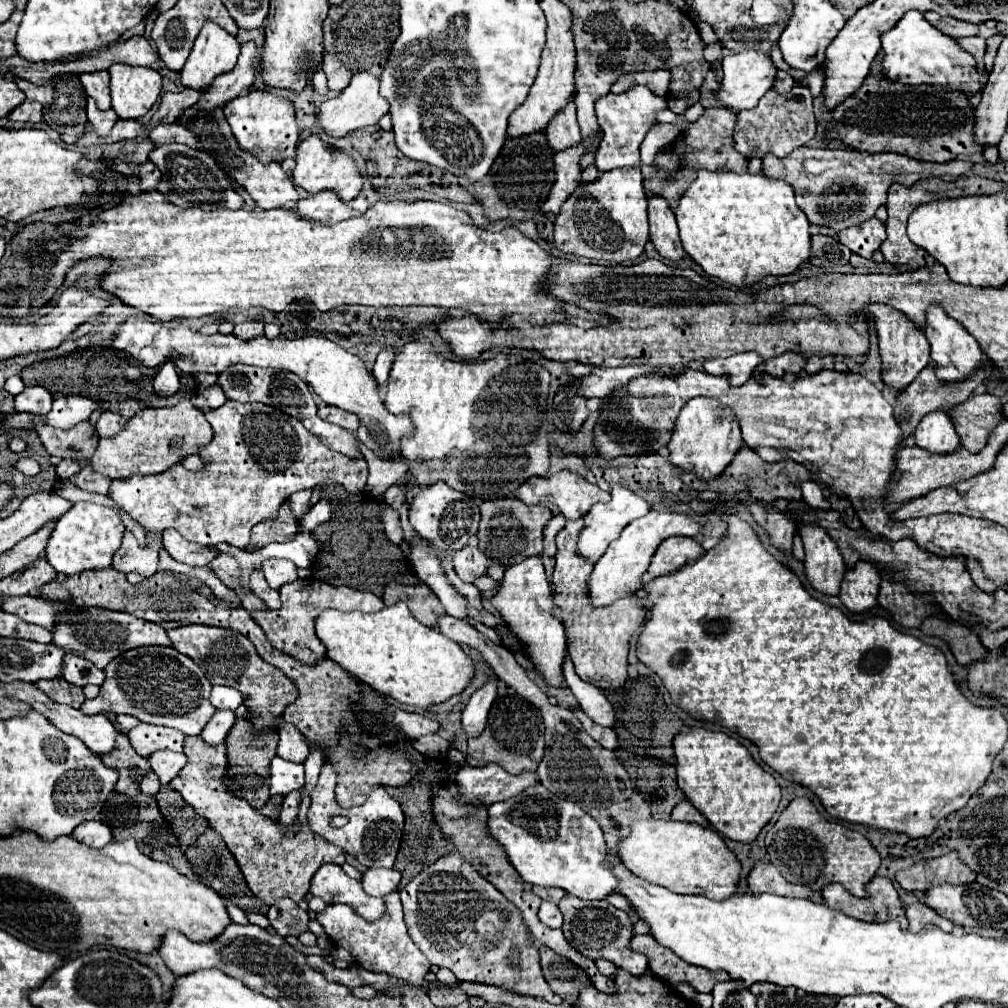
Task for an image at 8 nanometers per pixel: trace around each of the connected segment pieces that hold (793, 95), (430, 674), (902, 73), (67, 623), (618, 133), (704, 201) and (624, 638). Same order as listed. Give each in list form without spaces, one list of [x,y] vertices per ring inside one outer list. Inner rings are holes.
[[[795,86],[785,96],[769,90],[753,110],[737,114],[733,142],[735,142],[735,150],[743,154],[747,160],[763,158],[767,154],[785,158],[795,148],[805,146],[815,136],[815,128],[817,128],[817,122],[813,116],[813,98],[809,88]]]
[[[397,602],[389,608],[383,608],[373,614],[365,612],[339,612],[339,610],[325,610],[317,618],[317,636],[321,642],[327,644],[327,656],[345,668],[351,676],[369,684],[383,696],[389,696],[401,704],[429,708],[433,704],[441,704],[455,694],[461,694],[473,678],[473,660],[461,650],[459,644],[441,636],[437,628],[427,628],[417,622],[405,602]]]
[[[911,10],[897,22],[895,32],[883,36],[883,74],[889,80],[899,80],[907,86],[931,84],[945,90],[965,92],[967,96],[975,96],[983,90],[985,78],[979,70],[979,62],[967,50],[959,46],[955,38],[949,38],[935,26],[931,26],[921,12]]]
[[[65,602],[65,604],[69,608],[57,616],[57,622],[51,630],[51,634],[53,634],[51,644],[67,650],[69,654],[95,662],[95,666],[99,670],[103,670],[115,656],[119,656],[131,648],[151,646],[151,644],[171,646],[167,632],[159,624],[135,618],[125,612],[111,612],[111,610],[101,610],[101,608],[91,610],[91,608],[83,608],[83,606],[73,608],[73,602]]]
[[[633,86],[627,92],[621,94],[611,94],[607,98],[601,98],[595,102],[595,114],[599,120],[599,126],[603,128],[603,140],[601,146],[597,150],[597,160],[595,166],[599,172],[607,172],[613,168],[621,168],[621,166],[639,165],[643,170],[644,178],[653,178],[657,174],[657,168],[651,165],[642,165],[639,162],[639,146],[645,138],[645,134],[649,132],[649,128],[653,124],[657,124],[657,110],[667,108],[665,98],[653,96],[649,94],[649,88],[645,86]]]
[[[697,172],[697,180],[679,200],[675,212],[685,252],[709,274],[731,286],[753,286],[765,276],[787,276],[799,270],[811,256],[809,220],[795,204],[793,188],[781,180],[769,180],[763,174],[735,172]]]
[[[567,520],[565,528],[557,534],[557,562],[553,572],[553,614],[563,624],[567,636],[567,654],[575,666],[575,672],[581,680],[599,682],[609,680],[613,686],[605,690],[617,692],[627,680],[627,652],[629,638],[635,630],[641,628],[647,610],[641,604],[641,598],[635,594],[625,596],[613,606],[593,608],[587,594],[587,578],[593,570],[593,564],[581,560],[575,554],[577,536],[581,532],[581,520]]]

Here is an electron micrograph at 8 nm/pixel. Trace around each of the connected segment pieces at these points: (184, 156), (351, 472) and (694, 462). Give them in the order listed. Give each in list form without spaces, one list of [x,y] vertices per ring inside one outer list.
[[[163,144],[153,148],[153,152],[149,154],[149,160],[161,170],[161,182],[157,184],[155,190],[165,194],[165,200],[169,204],[175,204],[179,208],[191,208],[195,204],[201,204],[203,210],[243,208],[243,198],[233,190],[231,180],[225,176],[223,170],[219,170],[219,166],[213,162],[209,154],[191,150],[185,144]]]
[[[229,400],[205,416],[213,428],[213,440],[199,450],[205,464],[199,472],[177,464],[161,474],[135,474],[111,482],[107,496],[115,502],[115,508],[131,516],[145,530],[145,544],[139,544],[125,530],[121,548],[113,554],[113,568],[125,574],[137,572],[145,578],[159,572],[157,554],[163,544],[153,542],[151,536],[161,534],[165,528],[187,532],[187,540],[203,546],[227,542],[245,548],[251,528],[265,518],[273,518],[281,502],[293,492],[315,488],[327,478],[341,484],[349,494],[363,492],[367,484],[369,470],[365,458],[353,460],[327,448],[297,418],[285,416],[277,408]]]
[[[693,398],[685,404],[685,408],[679,414],[677,426],[673,430],[673,438],[669,442],[669,462],[671,466],[677,466],[685,472],[695,472],[701,480],[715,480],[723,474],[723,470],[729,466],[733,456],[737,454],[737,448],[743,446],[741,440],[741,428],[733,420],[733,412],[725,408],[725,418],[719,418],[719,404],[717,400],[705,400],[705,398]]]

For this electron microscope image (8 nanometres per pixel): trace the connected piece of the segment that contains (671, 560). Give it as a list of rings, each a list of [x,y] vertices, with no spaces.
[[[673,536],[673,538],[659,544],[657,552],[653,554],[649,574],[653,578],[671,574],[671,572],[679,570],[681,566],[685,566],[689,562],[695,562],[703,552],[705,550],[701,548],[701,544],[697,540],[683,538],[683,536]]]

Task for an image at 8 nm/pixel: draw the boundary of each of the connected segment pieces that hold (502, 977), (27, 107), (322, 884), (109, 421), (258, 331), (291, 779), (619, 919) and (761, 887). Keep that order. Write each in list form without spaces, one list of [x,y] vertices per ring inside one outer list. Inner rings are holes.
[[[451,852],[423,868],[401,894],[405,922],[411,940],[439,968],[449,968],[461,982],[499,986],[507,992],[533,996],[551,1004],[563,1000],[545,982],[539,966],[539,950],[523,922],[521,910],[505,900],[493,884],[483,880],[473,866]],[[509,954],[519,954],[519,964],[509,964]]]
[[[25,100],[17,110],[9,114],[11,122],[43,122],[43,110],[41,104],[31,104]]]
[[[323,864],[315,872],[311,880],[311,894],[319,896],[325,904],[351,904],[359,916],[365,916],[365,920],[377,920],[385,914],[383,900],[365,894],[359,880],[349,878],[337,864]]]
[[[103,412],[99,422],[97,422],[97,432],[99,436],[115,436],[115,432],[121,432],[121,428],[125,424],[121,422],[121,414],[113,414],[113,412]]]
[[[245,322],[245,324],[237,324],[233,334],[239,338],[239,340],[253,340],[253,338],[259,338],[263,336],[263,324],[261,322]]]
[[[275,756],[271,760],[271,780],[269,780],[269,792],[271,796],[287,796],[293,790],[303,788],[303,764],[295,764],[289,760],[283,760],[281,756]]]
[[[565,894],[561,898],[559,910],[563,912],[563,928],[561,930],[563,930],[565,938],[567,938],[567,942],[577,952],[585,954],[591,960],[607,958],[617,968],[625,968],[627,972],[633,972],[635,976],[639,976],[639,972],[643,972],[647,968],[647,958],[643,954],[637,954],[637,952],[629,950],[633,924],[629,920],[627,912],[613,908],[607,900],[585,902],[585,900],[579,900],[577,896],[571,896],[571,894]]]
[[[759,860],[755,862],[751,874],[749,874],[749,890],[753,894],[777,894],[777,896],[789,896],[789,898],[805,898],[815,904],[823,902],[823,896],[811,888],[789,884],[785,878],[777,874],[777,868],[771,862]]]

